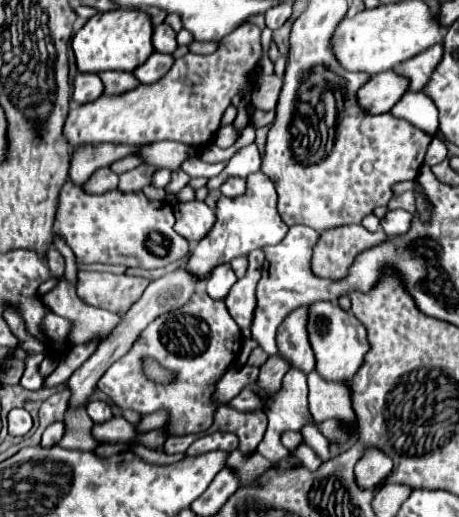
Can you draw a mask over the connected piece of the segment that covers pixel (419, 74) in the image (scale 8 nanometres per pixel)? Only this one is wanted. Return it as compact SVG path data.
M435 43L423 53L403 61L393 71L409 81L409 91L421 91L423 85L429 81L435 65L441 61L441 55L443 55L443 45Z

